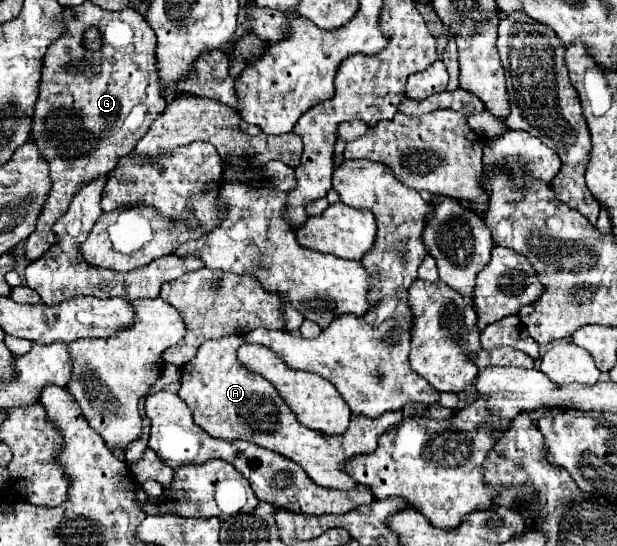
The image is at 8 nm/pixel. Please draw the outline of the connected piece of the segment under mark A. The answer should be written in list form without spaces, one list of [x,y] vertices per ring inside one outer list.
[[[223,337],[223,339],[211,339],[205,341],[199,351],[197,357],[193,361],[189,361],[187,365],[181,367],[181,389],[179,389],[179,397],[187,403],[187,407],[193,413],[193,421],[211,437],[215,439],[227,439],[227,441],[235,441],[235,439],[247,439],[259,447],[271,449],[291,461],[295,461],[317,485],[325,487],[325,489],[355,489],[357,483],[341,469],[343,461],[359,455],[359,453],[371,453],[377,447],[377,439],[381,437],[381,433],[389,431],[391,427],[395,427],[403,415],[401,413],[385,413],[383,417],[371,419],[371,417],[363,417],[363,415],[351,415],[351,423],[349,429],[343,435],[323,435],[319,431],[311,431],[305,425],[301,425],[293,411],[287,407],[287,403],[281,399],[281,395],[275,391],[275,387],[263,379],[261,375],[255,375],[253,371],[245,369],[239,359],[237,359],[237,349],[243,345],[243,337]]]

